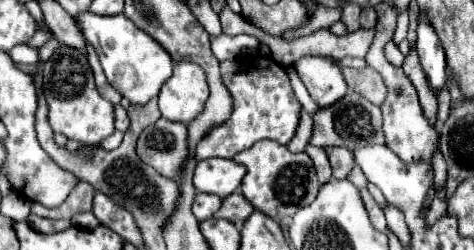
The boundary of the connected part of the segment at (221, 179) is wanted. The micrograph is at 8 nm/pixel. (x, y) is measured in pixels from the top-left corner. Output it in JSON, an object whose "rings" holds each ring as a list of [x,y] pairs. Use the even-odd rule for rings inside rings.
{"rings":[[[208,158],[196,164],[194,186],[198,192],[226,198],[240,188],[244,174],[246,174],[246,168],[242,164],[236,164],[234,160]]]}

